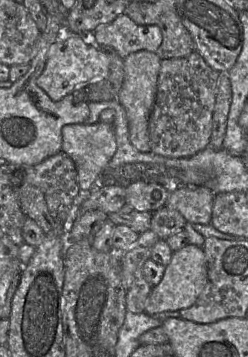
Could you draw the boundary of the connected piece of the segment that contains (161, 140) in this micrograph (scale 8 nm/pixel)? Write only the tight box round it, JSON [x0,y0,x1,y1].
[148,51,219,158]

